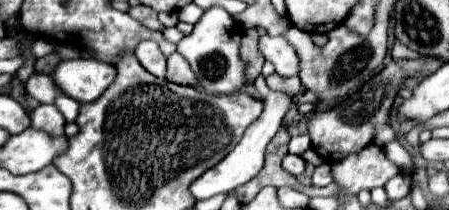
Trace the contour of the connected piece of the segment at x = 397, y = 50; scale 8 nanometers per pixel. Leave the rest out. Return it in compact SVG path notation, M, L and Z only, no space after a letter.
M396 40L394 48L392 48L392 60L412 60L412 58L420 58L420 54L416 54L414 50L402 46L402 44Z

